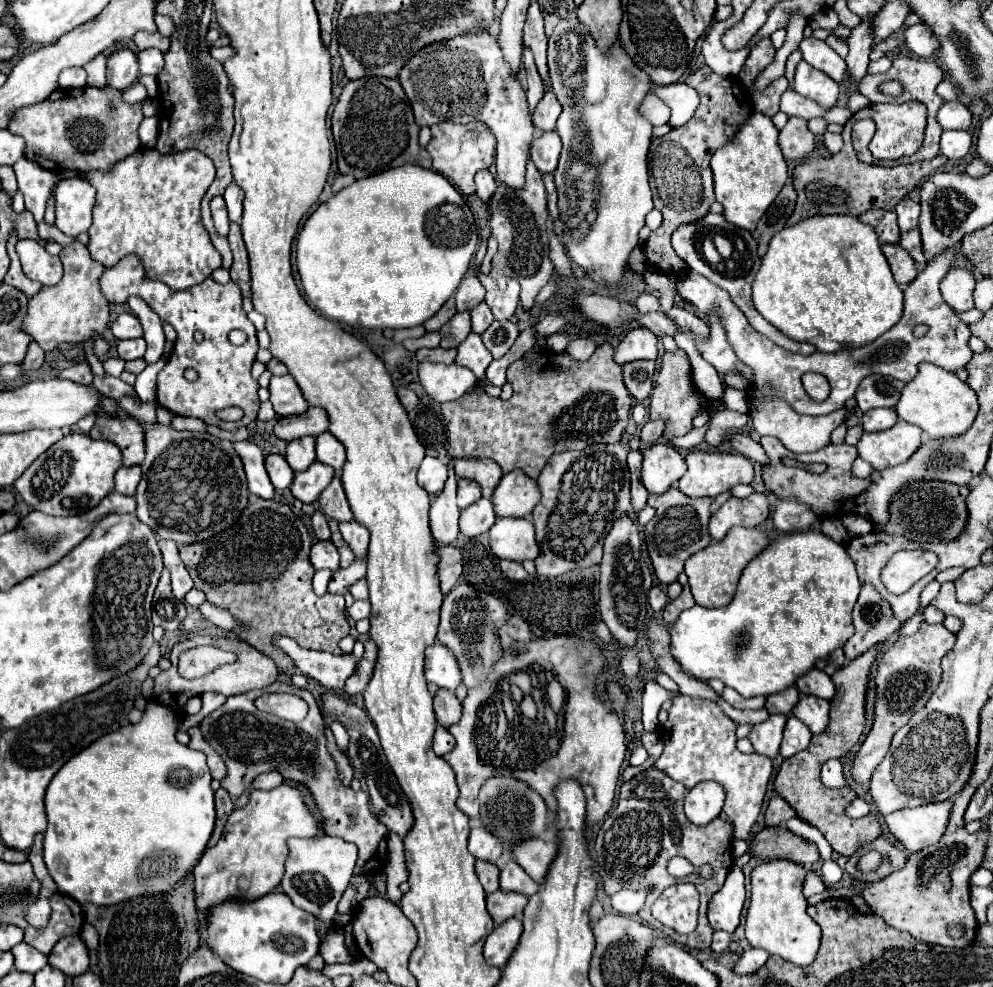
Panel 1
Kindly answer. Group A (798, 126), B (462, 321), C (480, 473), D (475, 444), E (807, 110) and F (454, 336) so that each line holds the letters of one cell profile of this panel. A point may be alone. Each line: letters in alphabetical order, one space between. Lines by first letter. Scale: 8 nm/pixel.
A
B F
C
D
E

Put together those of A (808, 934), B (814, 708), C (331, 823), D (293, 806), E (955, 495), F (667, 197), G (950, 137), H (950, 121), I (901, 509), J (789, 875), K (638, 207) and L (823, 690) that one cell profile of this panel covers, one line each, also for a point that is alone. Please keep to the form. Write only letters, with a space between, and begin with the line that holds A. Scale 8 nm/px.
A J
B
C
D
E I
F
G
H
K
L

